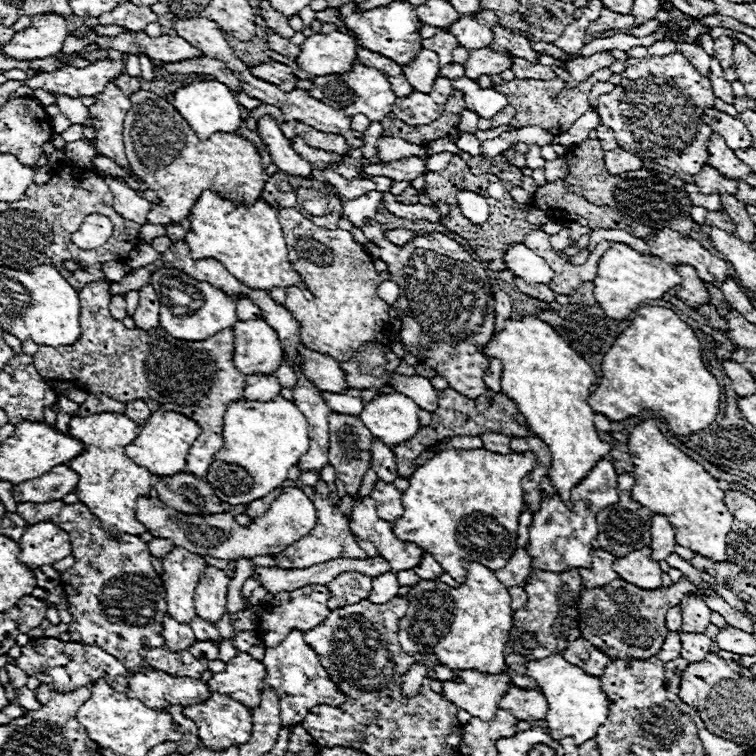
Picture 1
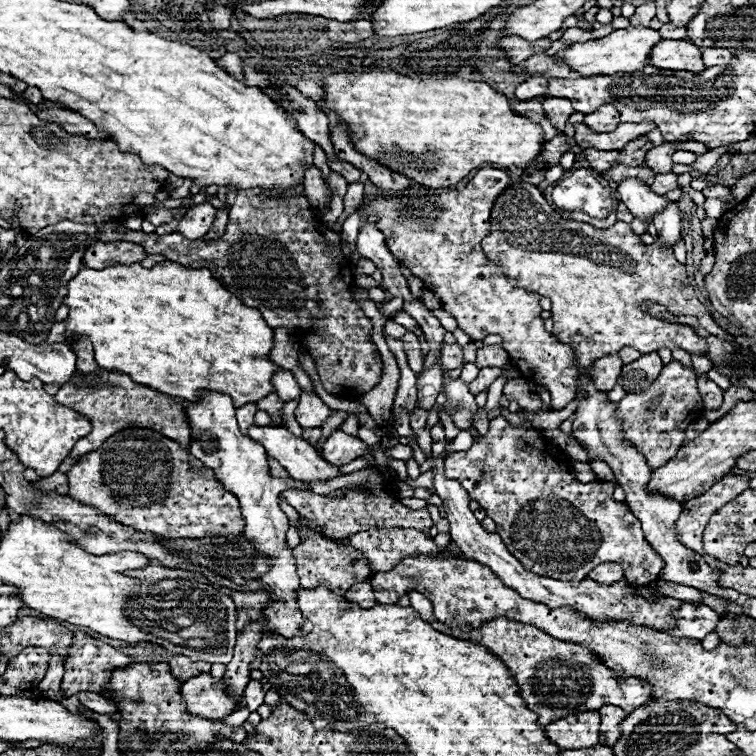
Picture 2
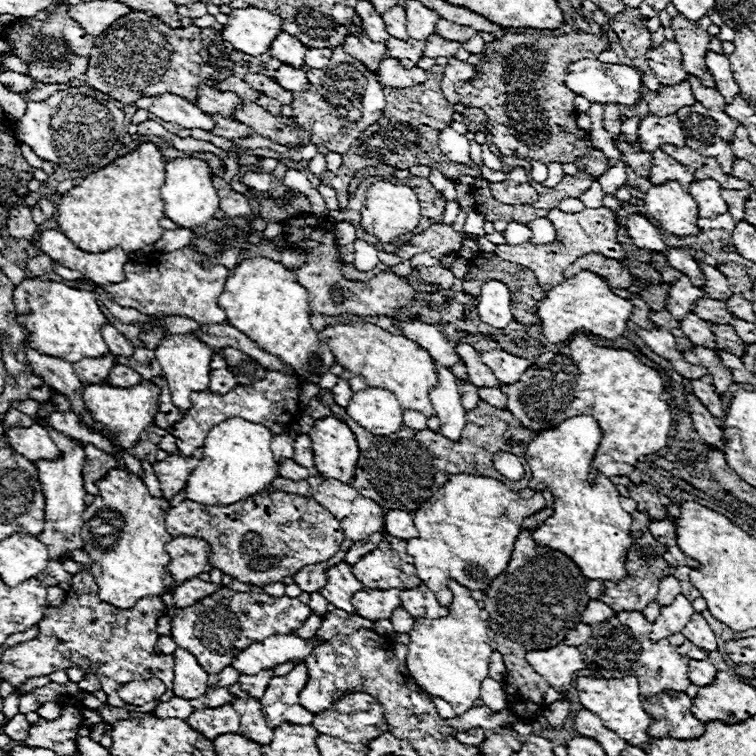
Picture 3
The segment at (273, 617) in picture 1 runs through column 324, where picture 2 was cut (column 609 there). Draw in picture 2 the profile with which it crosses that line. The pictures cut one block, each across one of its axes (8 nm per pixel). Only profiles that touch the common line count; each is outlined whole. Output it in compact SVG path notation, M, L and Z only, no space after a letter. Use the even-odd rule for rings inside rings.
M436 458L432 464L432 470L436 472L434 476L434 486L436 486L436 494L442 498L444 502L444 510L446 510L446 518L450 520L450 536L452 540L460 546L460 550L464 552L464 556L468 560L480 562L484 566L488 566L494 574L498 574L498 578L514 588L516 592L520 592L520 596L528 598L528 600L536 600L536 602L544 602L550 608L560 608L560 606L570 606L576 608L580 612L584 612L586 616L594 618L594 620L608 620L608 618L618 618L618 620L630 620L636 624L644 624L648 628L656 628L656 630L664 630L666 626L672 624L672 616L670 612L678 610L682 606L680 600L674 598L660 598L656 600L656 604L648 604L648 600L644 600L642 596L636 596L636 590L630 588L626 582L616 582L612 586L602 586L594 580L582 580L582 582L564 582L564 580L548 580L546 576L536 576L532 572L528 572L526 568L522 568L522 564L506 550L506 546L502 544L498 534L488 534L480 522L474 518L474 512L468 508L468 492L464 492L464 488L460 486L460 482L456 480L448 480L444 476L444 458Z

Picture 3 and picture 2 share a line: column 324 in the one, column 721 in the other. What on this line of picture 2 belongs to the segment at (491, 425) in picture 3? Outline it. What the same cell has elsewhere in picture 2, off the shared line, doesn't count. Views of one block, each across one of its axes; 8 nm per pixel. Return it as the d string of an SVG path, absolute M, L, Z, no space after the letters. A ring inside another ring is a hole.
M706 376L698 378L698 390L700 390L700 396L702 396L702 402L704 402L704 410L710 412L710 410L718 410L722 406L722 394L724 390L718 388L712 380L708 380Z

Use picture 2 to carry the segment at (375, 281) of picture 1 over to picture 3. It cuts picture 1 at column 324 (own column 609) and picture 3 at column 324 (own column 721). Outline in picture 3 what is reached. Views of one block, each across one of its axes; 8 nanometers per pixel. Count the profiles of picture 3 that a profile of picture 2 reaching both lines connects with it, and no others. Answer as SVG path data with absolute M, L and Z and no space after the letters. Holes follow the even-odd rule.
M364 320L328 326L320 334L330 338L330 350L334 354L336 364L362 378L368 386L392 390L404 410L418 410L426 418L436 416L428 398L428 388L436 384L434 360L416 342L408 340L402 334L390 334L380 326Z

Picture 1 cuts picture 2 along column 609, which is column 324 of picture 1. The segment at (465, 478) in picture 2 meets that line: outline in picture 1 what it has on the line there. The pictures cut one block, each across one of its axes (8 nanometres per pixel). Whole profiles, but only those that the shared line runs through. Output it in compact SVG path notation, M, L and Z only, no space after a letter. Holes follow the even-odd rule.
M322 480L316 486L304 486L302 484L302 490L304 490L304 494L310 496L310 500L316 506L318 506L318 502L324 504L324 508L326 508L328 514L326 516L318 516L318 526L312 530L312 534L300 538L296 544L292 544L292 546L284 548L284 552L276 554L274 556L276 564L280 568L310 568L314 564L322 564L322 562L328 562L328 560L334 560L334 558L366 558L366 552L358 546L358 542L354 540L354 536L350 534L346 518L342 516L342 512L336 506L332 506L328 484L322 482Z

